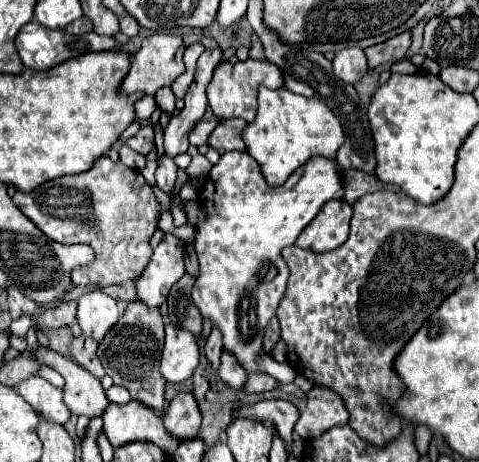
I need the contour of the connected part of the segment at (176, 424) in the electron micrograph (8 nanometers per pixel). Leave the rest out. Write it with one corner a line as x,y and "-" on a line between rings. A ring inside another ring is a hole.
179,393
163,413
163,425
167,433
179,441
193,439
201,427
201,411
197,409
197,401
193,401
193,393

